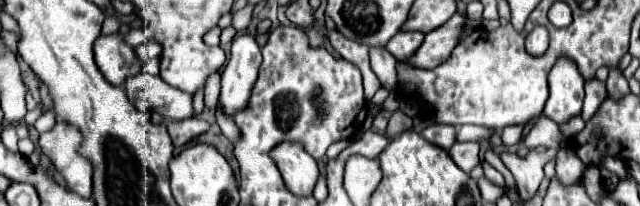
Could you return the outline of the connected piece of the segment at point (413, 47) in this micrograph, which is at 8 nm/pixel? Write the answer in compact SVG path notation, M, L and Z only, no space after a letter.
M399 31L399 33L389 41L387 51L389 51L395 59L403 61L403 59L409 59L409 57L415 55L415 51L421 47L423 39L425 39L425 33L421 33L421 31Z

